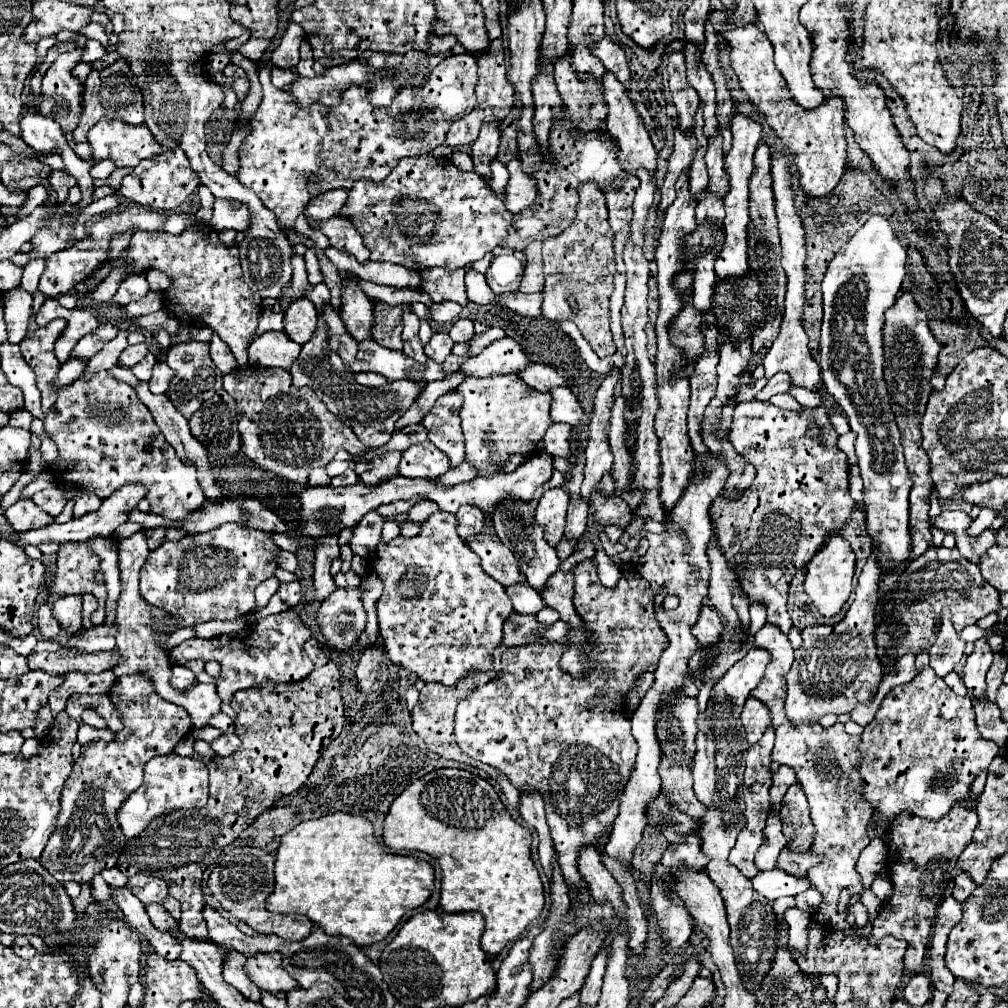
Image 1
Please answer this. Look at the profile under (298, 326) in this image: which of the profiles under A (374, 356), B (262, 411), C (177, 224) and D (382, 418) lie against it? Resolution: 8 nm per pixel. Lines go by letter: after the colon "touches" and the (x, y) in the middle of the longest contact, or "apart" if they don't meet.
A: apart
B: apart
C: apart
D: touches (316, 321)

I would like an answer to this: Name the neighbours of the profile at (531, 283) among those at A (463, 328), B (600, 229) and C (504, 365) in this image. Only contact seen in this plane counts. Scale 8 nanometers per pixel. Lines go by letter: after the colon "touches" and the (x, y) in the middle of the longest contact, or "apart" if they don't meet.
A: apart
B: touches (542, 266)
C: apart

